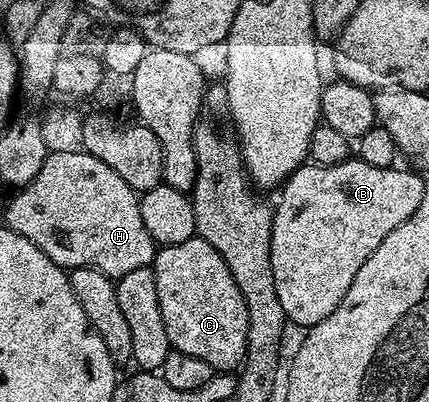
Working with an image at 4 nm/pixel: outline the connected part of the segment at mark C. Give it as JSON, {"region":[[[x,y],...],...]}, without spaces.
{"region":[[[193,236],[179,245],[163,245],[154,254],[152,268],[156,275],[156,295],[160,299],[160,315],[164,315],[164,331],[168,331],[168,343],[175,353],[204,359],[215,371],[234,371],[246,356],[248,339],[248,307],[244,307],[244,295],[228,271],[228,263],[216,255],[203,237]]]}

